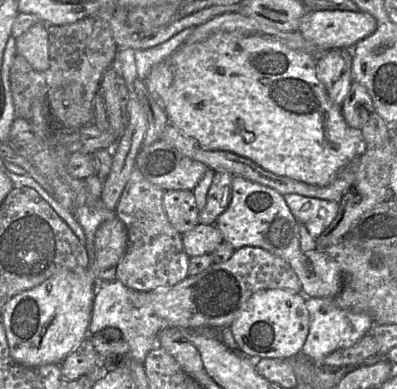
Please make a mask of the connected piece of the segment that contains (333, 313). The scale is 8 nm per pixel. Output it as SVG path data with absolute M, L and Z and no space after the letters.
M306 297L306 308L309 313L309 332L302 347L302 354L313 362L320 362L337 349L354 345L374 326L374 321L369 314L343 310L336 305L335 298Z

